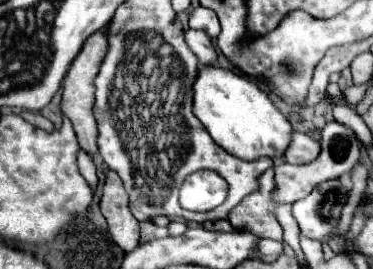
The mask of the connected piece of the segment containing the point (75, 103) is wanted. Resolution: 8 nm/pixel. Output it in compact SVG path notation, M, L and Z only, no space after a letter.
M99 30L95 32L81 48L79 56L73 60L67 76L65 76L65 82L63 82L63 102L61 102L61 110L63 114L69 116L69 120L73 122L73 128L75 128L75 134L77 134L77 140L81 144L81 148L95 156L97 154L97 148L95 148L95 138L97 138L97 126L95 126L95 120L93 120L93 102L95 102L95 86L93 86L93 80L99 72L99 64L103 60L107 52L107 36L105 36L105 30Z

